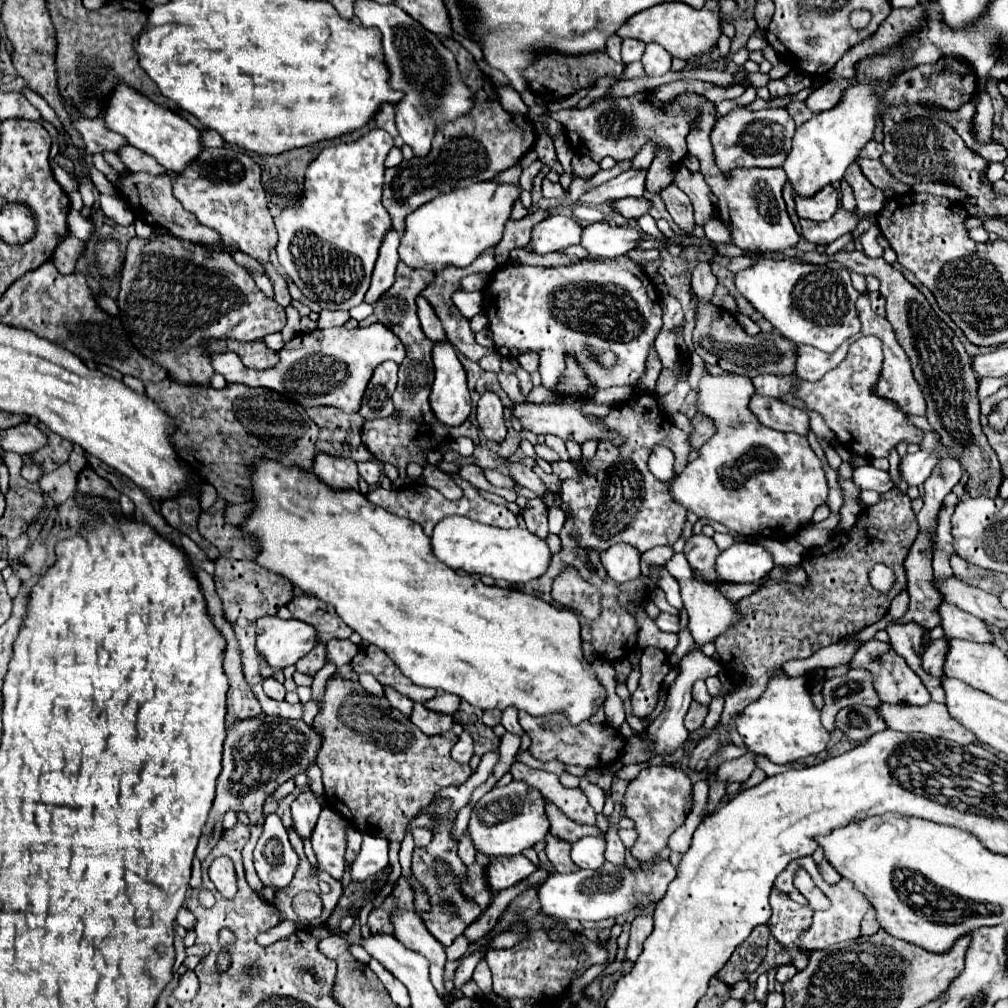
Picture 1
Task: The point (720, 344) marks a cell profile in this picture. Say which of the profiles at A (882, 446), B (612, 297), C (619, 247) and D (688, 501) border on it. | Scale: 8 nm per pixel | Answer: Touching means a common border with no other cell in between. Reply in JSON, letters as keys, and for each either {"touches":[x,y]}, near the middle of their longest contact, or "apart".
{"A":{"touches":[773,374]},"B":"apart","C":"apart","D":{"touches":[742,375]}}

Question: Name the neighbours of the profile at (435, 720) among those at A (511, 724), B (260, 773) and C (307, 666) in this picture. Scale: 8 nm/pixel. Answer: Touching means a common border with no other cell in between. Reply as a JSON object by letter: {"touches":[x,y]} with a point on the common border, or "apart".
{"A":"apart","B":"apart","C":"apart"}

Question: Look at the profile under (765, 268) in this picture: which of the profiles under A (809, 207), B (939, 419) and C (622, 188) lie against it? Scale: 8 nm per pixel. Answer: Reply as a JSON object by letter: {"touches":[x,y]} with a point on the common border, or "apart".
{"A":"apart","B":{"touches":[810,262]},"C":"apart"}

